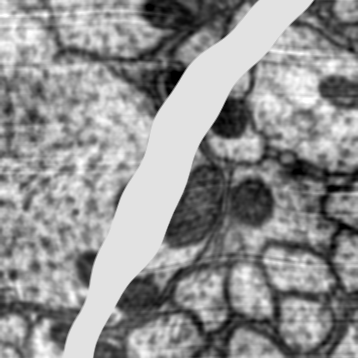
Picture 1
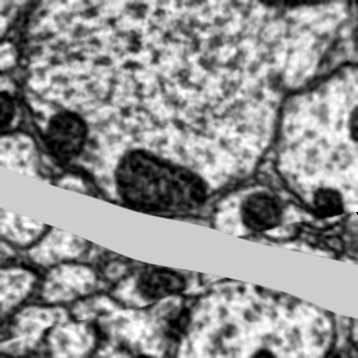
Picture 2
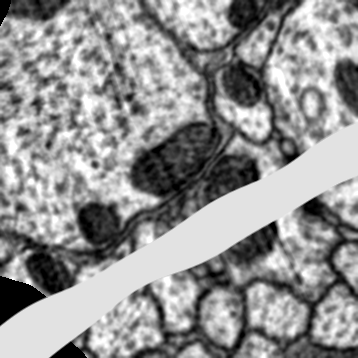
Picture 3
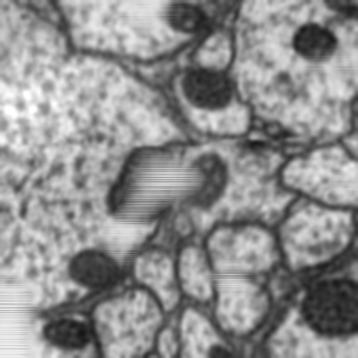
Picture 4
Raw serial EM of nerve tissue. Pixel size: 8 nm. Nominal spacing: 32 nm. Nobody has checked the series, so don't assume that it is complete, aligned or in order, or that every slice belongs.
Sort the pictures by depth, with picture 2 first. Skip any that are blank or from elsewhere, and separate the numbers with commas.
2, 4, 1, 3

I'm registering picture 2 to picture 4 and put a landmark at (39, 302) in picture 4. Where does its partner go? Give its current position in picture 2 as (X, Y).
(31, 87)

